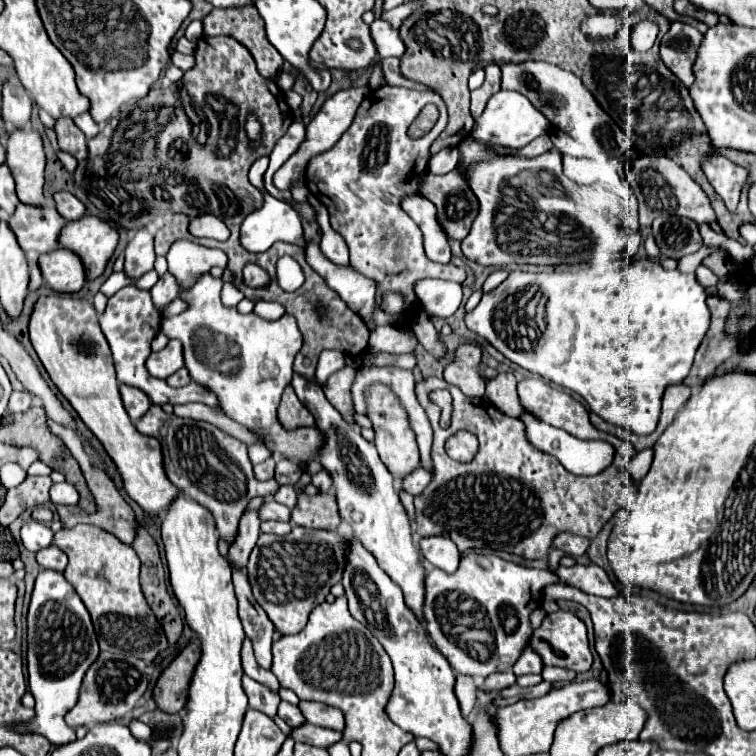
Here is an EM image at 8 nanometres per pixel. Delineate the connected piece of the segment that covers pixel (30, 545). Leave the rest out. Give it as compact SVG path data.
M32 520L32 522L22 526L22 542L30 552L38 552L38 550L50 546L52 544L52 536L54 536L54 532L44 522Z

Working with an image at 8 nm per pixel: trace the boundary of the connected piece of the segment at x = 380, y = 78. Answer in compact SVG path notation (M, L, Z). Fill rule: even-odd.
M380 60L374 64L374 70L372 70L370 80L368 80L368 86L370 86L370 90L386 86L386 80L384 80L384 74L382 74L382 68L380 68Z

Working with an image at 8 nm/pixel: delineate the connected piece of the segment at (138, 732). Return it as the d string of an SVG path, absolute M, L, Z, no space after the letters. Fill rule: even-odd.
M134 718L134 720L130 720L128 728L130 728L130 732L132 732L136 738L142 738L142 740L150 738L150 734L152 734L150 726L146 726L144 722L140 722L140 720L136 720L136 718Z

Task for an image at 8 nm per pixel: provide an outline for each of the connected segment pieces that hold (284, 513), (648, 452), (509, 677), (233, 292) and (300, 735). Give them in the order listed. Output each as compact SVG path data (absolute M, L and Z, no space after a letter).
M268 500L262 504L260 508L260 518L262 520L282 520L282 522L290 522L290 512L288 506L282 506L274 500Z
M652 448L640 450L640 452L636 452L636 456L630 460L628 472L630 472L630 476L638 482L638 480L650 470L650 464L652 464Z
M506 672L506 674L492 674L480 690L488 690L488 692L492 692L492 690L494 690L494 692L498 692L498 690L502 690L502 688L512 686L514 682L516 682L514 672Z
M224 269L222 276L222 282L224 282L224 286L222 286L222 302L226 306L236 306L244 298L244 294L240 294L240 290L234 286L232 279L233 275L231 271Z
M304 724L304 726L294 728L292 738L296 742L304 742L304 744L310 744L310 746L330 748L332 744L336 744L336 742L342 740L342 732L320 728L320 726L314 726L314 724Z

